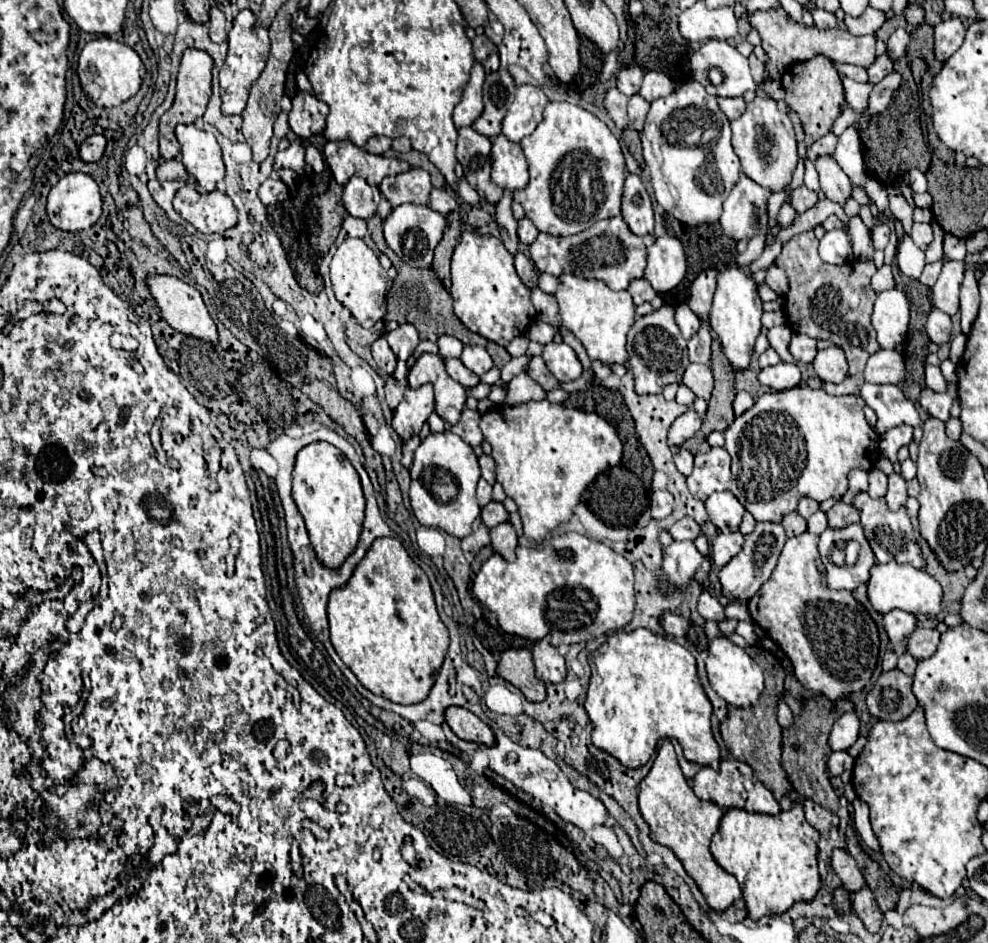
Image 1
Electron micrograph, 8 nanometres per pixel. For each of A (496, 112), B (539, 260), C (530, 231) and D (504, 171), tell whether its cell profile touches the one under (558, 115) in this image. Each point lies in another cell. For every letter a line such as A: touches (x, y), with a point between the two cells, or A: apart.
A: apart
B: touches (579, 231)
C: touches (533, 223)
D: touches (527, 167)

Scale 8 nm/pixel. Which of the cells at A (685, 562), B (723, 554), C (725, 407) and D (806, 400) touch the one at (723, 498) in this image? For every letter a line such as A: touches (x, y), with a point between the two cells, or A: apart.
A: apart
B: touches (724, 530)
C: apart
D: touches (739, 501)

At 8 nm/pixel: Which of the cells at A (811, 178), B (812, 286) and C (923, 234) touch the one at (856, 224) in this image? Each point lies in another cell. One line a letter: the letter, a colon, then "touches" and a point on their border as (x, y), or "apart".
A: apart
B: touches (863, 261)
C: apart

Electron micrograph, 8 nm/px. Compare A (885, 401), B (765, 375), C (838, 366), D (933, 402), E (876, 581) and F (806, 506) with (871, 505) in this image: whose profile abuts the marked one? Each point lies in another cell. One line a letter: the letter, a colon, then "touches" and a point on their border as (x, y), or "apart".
A: apart
B: apart
C: apart
D: apart
E: touches (901, 563)
F: apart

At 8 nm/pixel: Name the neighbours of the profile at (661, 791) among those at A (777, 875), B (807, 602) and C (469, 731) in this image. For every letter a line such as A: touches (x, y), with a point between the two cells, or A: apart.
A: touches (718, 863)
B: apart
C: apart

